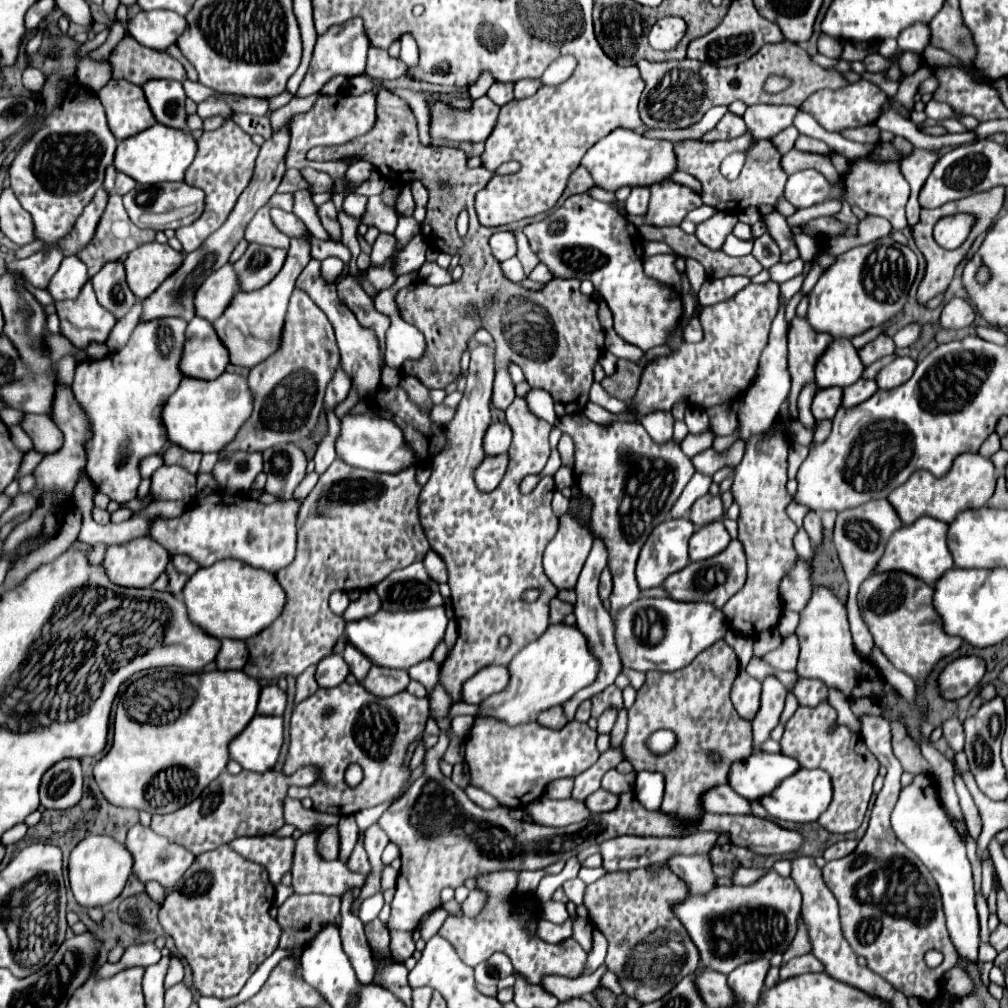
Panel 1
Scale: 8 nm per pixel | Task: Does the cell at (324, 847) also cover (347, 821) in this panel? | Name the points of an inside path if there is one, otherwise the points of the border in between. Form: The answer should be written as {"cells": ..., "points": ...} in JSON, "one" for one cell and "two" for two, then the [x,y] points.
{"cells":"two","points":[[336,826],[340,839],[339,861]]}

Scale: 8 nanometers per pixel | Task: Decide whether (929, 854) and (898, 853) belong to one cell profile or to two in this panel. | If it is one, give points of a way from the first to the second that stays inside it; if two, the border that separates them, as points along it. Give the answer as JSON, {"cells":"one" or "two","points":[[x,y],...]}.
{"cells":"two","points":[[903,787],[891,815],[892,830],[896,833],[896,838],[921,860],[921,863],[928,868],[934,880],[936,880],[943,902],[948,932]]}

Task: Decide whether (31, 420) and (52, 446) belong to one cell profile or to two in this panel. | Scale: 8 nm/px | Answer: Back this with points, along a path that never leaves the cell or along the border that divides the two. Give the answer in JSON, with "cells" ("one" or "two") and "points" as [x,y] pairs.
{"cells":"one","points":[[42,433]]}

